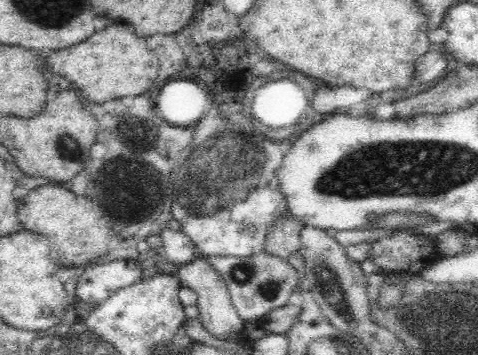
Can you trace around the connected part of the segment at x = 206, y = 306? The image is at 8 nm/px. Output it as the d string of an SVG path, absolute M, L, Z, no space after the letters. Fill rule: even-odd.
M197 254L189 262L173 269L182 286L191 288L197 294L196 305L198 306L199 320L205 330L219 339L228 337L232 332L242 333L245 321L238 315L237 309L233 306L221 273L207 261L207 257Z

